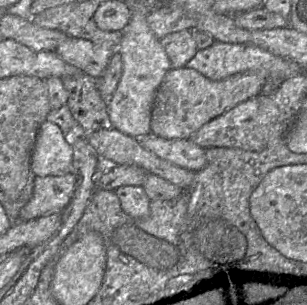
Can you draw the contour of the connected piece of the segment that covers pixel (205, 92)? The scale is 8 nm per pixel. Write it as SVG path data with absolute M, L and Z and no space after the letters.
M191 68L170 69L164 76L155 95L151 114L151 133L164 139L190 139L205 123L236 105L261 94L264 84L265 74L260 71L245 71L223 80L213 81Z

